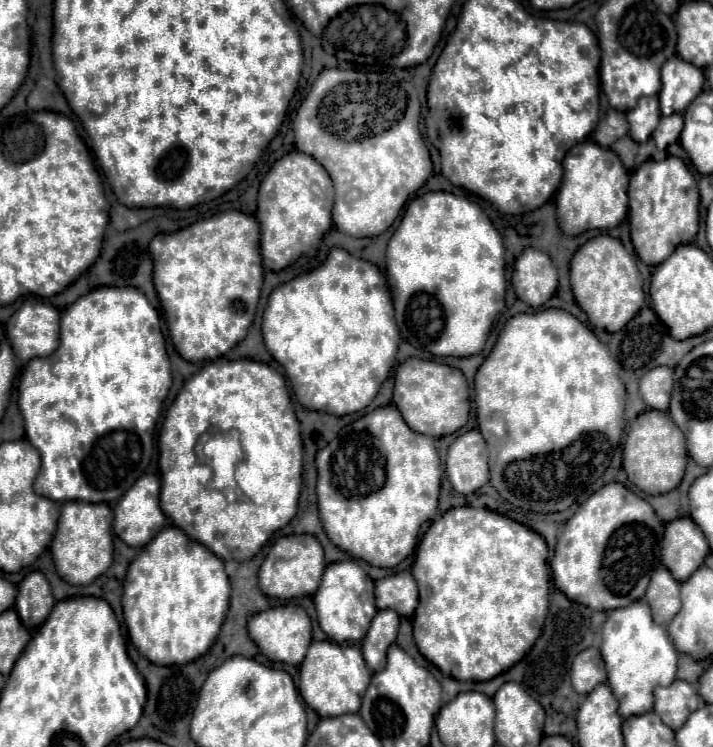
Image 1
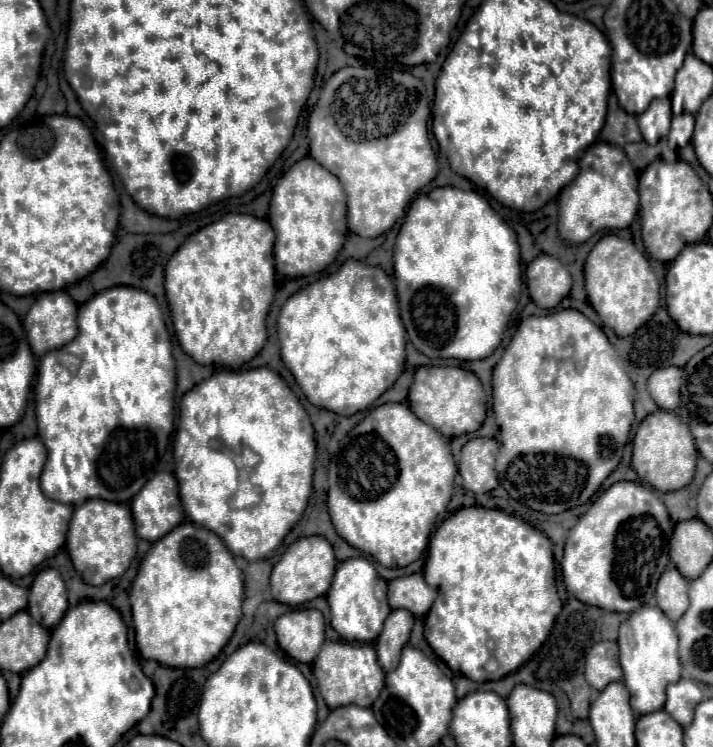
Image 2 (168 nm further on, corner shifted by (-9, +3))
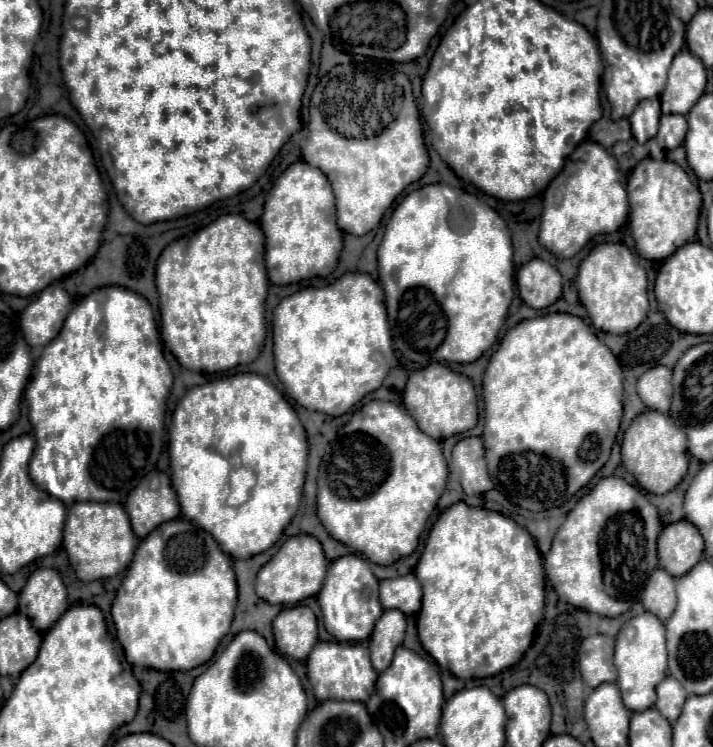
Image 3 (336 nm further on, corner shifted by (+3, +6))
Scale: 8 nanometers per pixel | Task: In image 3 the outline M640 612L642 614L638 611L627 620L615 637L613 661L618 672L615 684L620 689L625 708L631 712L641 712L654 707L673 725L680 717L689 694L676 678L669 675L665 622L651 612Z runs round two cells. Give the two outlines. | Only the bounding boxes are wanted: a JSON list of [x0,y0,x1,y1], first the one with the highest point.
[[613,610,669,712],[653,675,689,725]]

